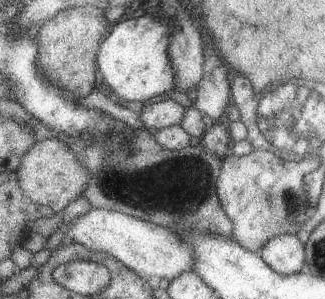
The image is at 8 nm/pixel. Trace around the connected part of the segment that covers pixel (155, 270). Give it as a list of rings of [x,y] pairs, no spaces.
[[[92,209],[78,217],[73,224],[68,226],[66,231],[65,241],[68,243],[78,243],[83,247],[93,251],[105,252],[112,256],[113,259],[119,260],[126,268],[134,271],[144,280],[149,280],[156,283],[161,279],[166,279],[170,282],[175,279],[180,273],[193,270],[193,250],[181,239],[172,229],[149,223],[136,217],[129,217],[120,212],[109,211],[104,209]]]

